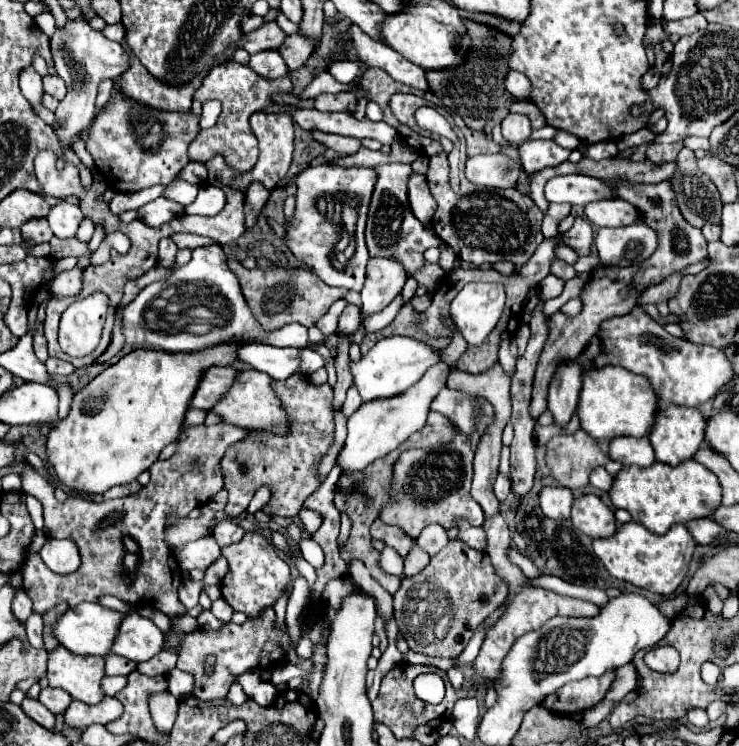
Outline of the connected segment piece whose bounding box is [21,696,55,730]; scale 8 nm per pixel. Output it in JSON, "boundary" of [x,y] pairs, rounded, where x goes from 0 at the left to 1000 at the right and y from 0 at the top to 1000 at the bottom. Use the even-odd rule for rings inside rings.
{"boundary":[[[34,933],[34,938],[28,941],[28,949],[31,949],[31,954],[39,960],[39,962],[45,962],[47,968],[53,968],[55,973],[61,973],[61,976],[72,976],[72,971],[74,971],[74,960],[64,952],[64,949],[58,949],[58,944],[53,944],[47,936],[39,936],[39,933]]]}

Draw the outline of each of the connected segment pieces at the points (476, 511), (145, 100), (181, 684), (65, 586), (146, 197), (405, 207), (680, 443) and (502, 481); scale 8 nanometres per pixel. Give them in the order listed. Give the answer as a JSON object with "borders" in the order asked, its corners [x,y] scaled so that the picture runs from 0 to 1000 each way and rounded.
{"borders":[[[[667,547],[662,552],[654,550],[654,563],[640,582],[637,590],[629,590],[624,582],[616,584],[616,590],[605,598],[597,601],[583,601],[583,603],[548,603],[537,622],[535,622],[535,657],[540,665],[540,673],[518,681],[513,686],[513,694],[521,702],[532,702],[545,708],[553,718],[564,721],[567,713],[581,705],[581,702],[597,702],[602,708],[616,705],[618,694],[635,697],[637,705],[651,705],[654,702],[654,684],[651,678],[637,668],[637,641],[640,641],[640,611],[645,601],[645,590],[651,590],[651,579],[659,579],[659,571],[667,566],[670,555]]],[[[164,54],[164,62],[169,64],[177,88],[172,91],[172,97],[166,97],[166,102],[161,102],[161,107],[156,110],[158,118],[166,123],[166,129],[172,129],[175,134],[183,134],[188,139],[199,139],[202,145],[212,145],[221,150],[253,150],[258,147],[258,131],[261,123],[269,118],[275,102],[264,105],[258,113],[248,113],[242,118],[226,115],[215,107],[210,107],[199,91],[194,91],[194,86],[188,86],[188,80],[183,80],[183,72],[172,64],[172,54]]],[[[234,895],[234,898],[226,903],[226,909],[229,909],[229,928],[231,928],[237,936],[248,938],[248,936],[253,936],[253,933],[258,930],[258,920],[261,920],[261,906],[258,906],[258,903],[242,901],[242,895]]],[[[302,566],[291,571],[253,571],[245,579],[240,606],[226,617],[212,617],[202,627],[204,646],[188,662],[134,676],[107,665],[93,665],[88,673],[80,673],[64,641],[50,635],[45,627],[37,627],[28,638],[31,657],[58,676],[61,718],[99,724],[110,743],[107,772],[74,769],[50,748],[37,753],[31,761],[31,786],[45,804],[45,820],[61,823],[83,807],[91,807],[99,815],[115,804],[129,807],[134,799],[147,796],[172,810],[215,810],[215,818],[229,828],[250,823],[253,815],[240,799],[245,786],[242,756],[234,748],[231,764],[231,740],[221,724],[221,708],[231,689],[253,692],[261,681],[277,676],[302,654],[296,617],[307,598],[326,590],[332,582],[334,576]]],[[[210,247],[207,252],[196,252],[196,255],[188,255],[183,260],[156,260],[156,265],[147,271],[147,284],[158,290],[158,287],[172,284],[172,282],[185,282],[188,276],[199,273],[202,268],[221,263],[223,255],[226,255],[226,249]]],[[[516,220],[505,225],[510,233],[507,255],[499,273],[499,290],[497,290],[497,306],[494,306],[494,322],[499,332],[499,343],[526,343],[532,349],[540,349],[551,365],[551,370],[559,370],[572,359],[575,346],[572,338],[583,331],[594,331],[595,319],[590,319],[583,311],[575,311],[572,300],[562,295],[562,287],[556,284],[556,276],[551,273],[551,239],[556,233],[553,220]]],[[[905,544],[903,550],[889,550],[878,579],[886,614],[900,622],[919,622],[938,614],[951,595],[954,566],[954,558],[943,547]]],[[[675,635],[673,643],[670,643],[670,665],[673,665],[678,673],[683,673],[686,665],[689,665],[689,660],[691,660],[691,643],[683,641],[681,635]]]]}

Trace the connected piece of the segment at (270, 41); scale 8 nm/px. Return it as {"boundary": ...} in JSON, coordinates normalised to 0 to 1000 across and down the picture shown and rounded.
{"boundary":[[[359,29],[350,40],[332,46],[329,54],[323,54],[323,62],[332,64],[337,72],[348,72],[356,67],[375,67],[386,51],[388,46],[378,38],[375,29]]]}

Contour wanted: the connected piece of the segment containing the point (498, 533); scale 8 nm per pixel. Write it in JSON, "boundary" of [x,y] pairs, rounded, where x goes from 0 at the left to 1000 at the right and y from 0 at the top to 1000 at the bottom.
{"boundary":[[[670,692],[664,697],[656,697],[654,702],[656,713],[659,713],[659,743],[667,753],[667,761],[670,767],[675,767],[675,772],[681,772],[686,777],[686,786],[689,786],[689,799],[683,804],[683,818],[678,823],[678,828],[664,839],[659,842],[656,847],[656,855],[654,855],[654,863],[651,863],[651,871],[645,877],[645,882],[640,885],[640,898],[645,906],[654,906],[654,909],[670,909],[675,906],[678,901],[678,890],[681,890],[681,882],[686,879],[686,874],[691,871],[694,861],[713,850],[713,847],[721,847],[724,842],[735,839],[735,834],[751,828],[751,826],[778,826],[778,828],[800,828],[800,826],[808,826],[808,820],[813,818],[811,812],[794,807],[794,804],[781,804],[781,802],[767,802],[767,799],[756,799],[746,791],[737,791],[737,788],[729,788],[729,786],[719,786],[716,783],[716,775],[705,767],[702,759],[697,759],[691,751],[689,751],[689,732],[691,732],[691,713],[689,713],[689,705],[686,700],[678,694],[678,692]]]}

